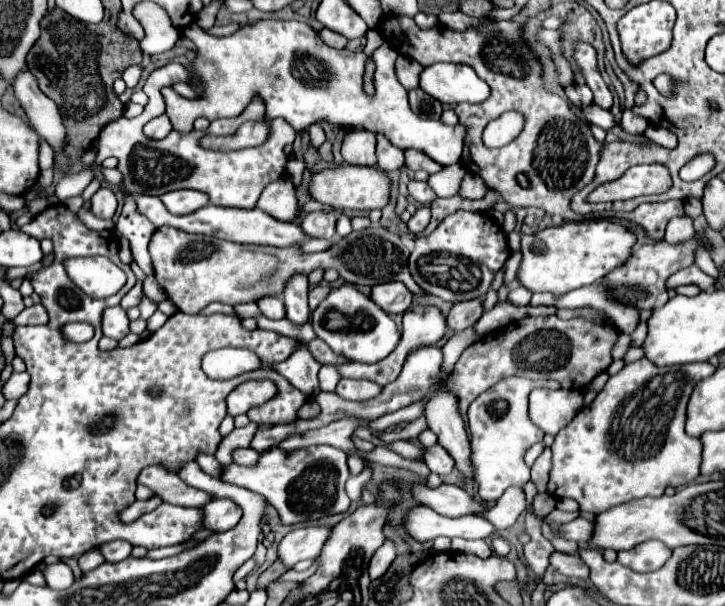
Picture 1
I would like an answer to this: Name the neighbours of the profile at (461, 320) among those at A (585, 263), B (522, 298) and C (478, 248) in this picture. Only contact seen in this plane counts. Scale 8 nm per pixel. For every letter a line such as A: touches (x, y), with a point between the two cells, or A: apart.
A: apart
B: apart
C: touches (467, 300)

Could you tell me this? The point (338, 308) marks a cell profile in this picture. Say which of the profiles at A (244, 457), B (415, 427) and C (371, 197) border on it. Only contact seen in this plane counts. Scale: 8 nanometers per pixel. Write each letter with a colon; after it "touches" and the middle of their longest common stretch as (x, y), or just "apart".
A: apart
B: apart
C: apart

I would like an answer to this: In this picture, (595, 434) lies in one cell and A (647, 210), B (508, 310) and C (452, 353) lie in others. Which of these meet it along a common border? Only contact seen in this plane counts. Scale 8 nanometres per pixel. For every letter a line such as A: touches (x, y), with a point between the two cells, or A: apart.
A: apart
B: apart
C: apart

